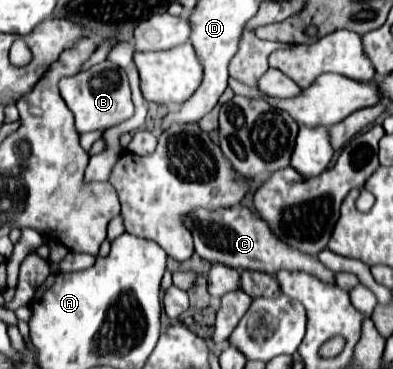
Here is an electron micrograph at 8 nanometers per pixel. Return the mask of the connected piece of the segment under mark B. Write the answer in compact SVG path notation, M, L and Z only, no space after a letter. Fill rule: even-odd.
M111 61L97 63L97 65L89 67L87 71L81 71L73 77L61 79L59 91L61 91L61 97L65 99L67 107L75 115L77 133L113 127L113 125L125 121L125 119L129 119L135 111L133 101L131 101L131 87L129 87L127 69L121 69ZM107 71L109 71L109 81L107 81Z

